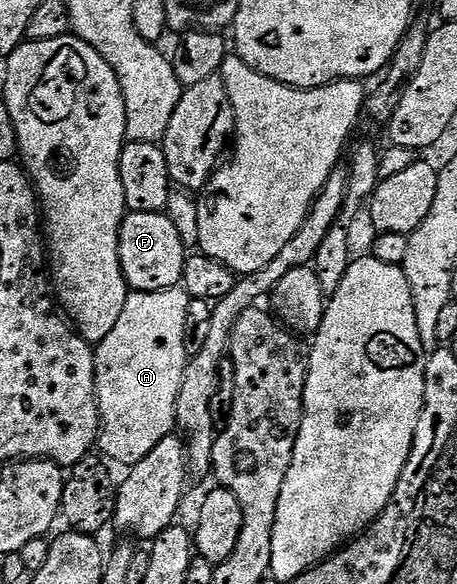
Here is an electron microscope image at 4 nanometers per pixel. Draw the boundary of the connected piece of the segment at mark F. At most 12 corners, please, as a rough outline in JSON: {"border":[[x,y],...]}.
{"border":[[129,212],[120,265],[130,291],[181,284],[188,248],[163,212]]}

